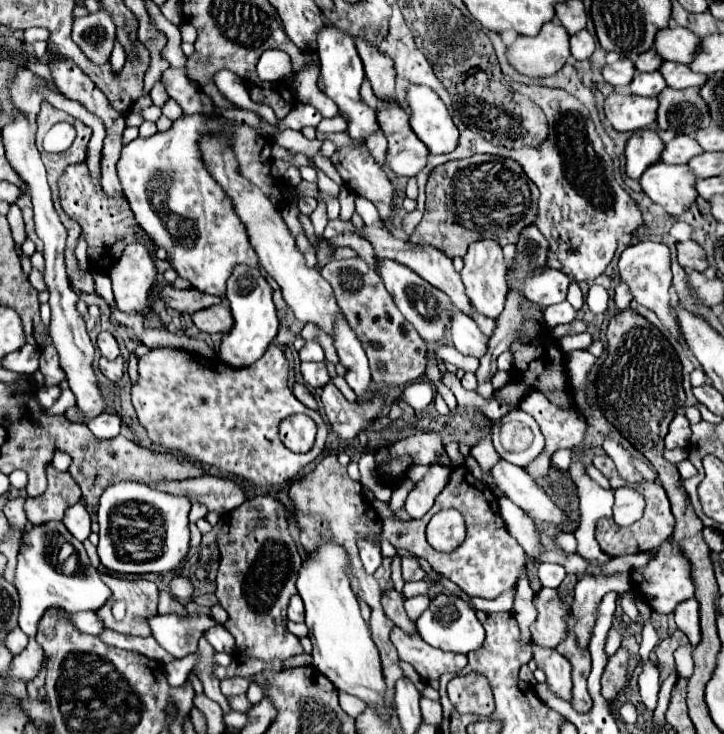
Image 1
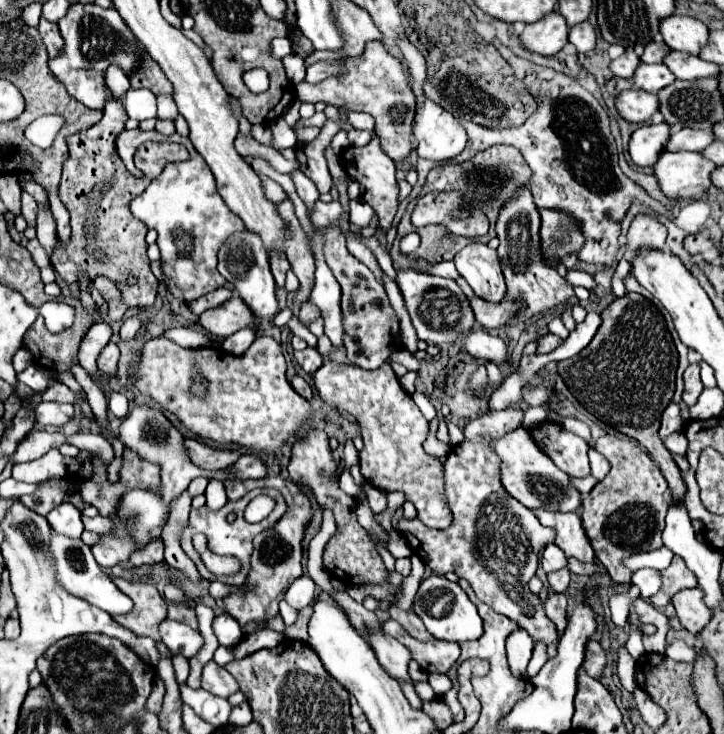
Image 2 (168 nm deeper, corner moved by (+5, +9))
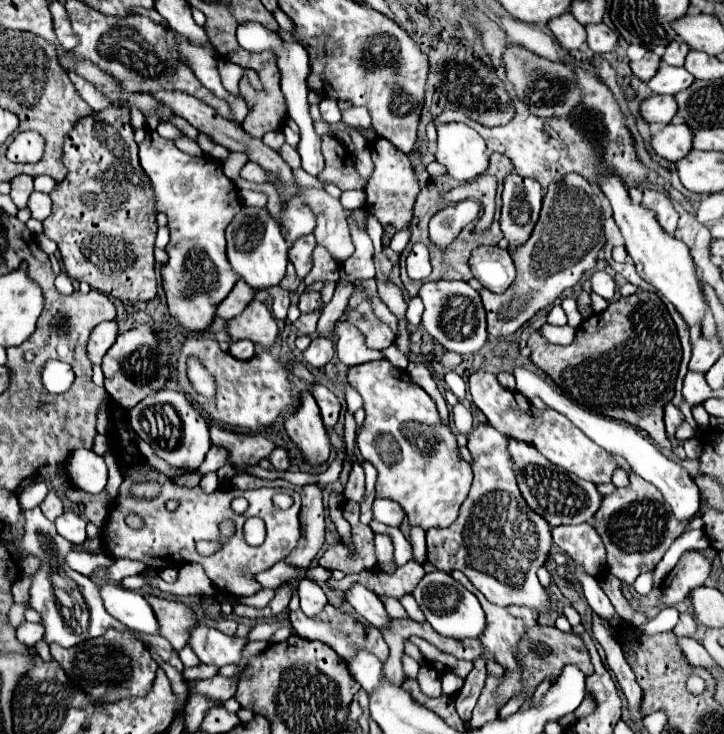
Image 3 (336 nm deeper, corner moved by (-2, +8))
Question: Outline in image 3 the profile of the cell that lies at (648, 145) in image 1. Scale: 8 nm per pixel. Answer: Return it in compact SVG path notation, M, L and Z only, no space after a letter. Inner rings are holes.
M668 124L662 126L652 136L652 148L658 156L676 162L692 150L692 130L686 124Z

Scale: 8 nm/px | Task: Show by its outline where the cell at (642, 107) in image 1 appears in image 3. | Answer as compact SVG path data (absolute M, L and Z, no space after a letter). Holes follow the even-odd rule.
M650 96L640 104L640 114L650 124L670 124L678 112L674 96Z

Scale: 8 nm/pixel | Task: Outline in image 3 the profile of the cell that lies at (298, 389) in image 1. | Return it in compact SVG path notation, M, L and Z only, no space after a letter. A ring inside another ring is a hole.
M314 384L312 388L312 396L316 398L318 406L320 406L320 412L322 412L322 422L326 426L326 430L332 430L336 420L338 420L338 414L340 414L340 402L338 398L322 384Z

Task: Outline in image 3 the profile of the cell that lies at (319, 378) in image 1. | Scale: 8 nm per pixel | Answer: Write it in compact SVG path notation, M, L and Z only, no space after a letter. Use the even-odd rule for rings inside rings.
M314 336L304 350L304 360L314 368L324 368L334 358L334 342L330 336Z

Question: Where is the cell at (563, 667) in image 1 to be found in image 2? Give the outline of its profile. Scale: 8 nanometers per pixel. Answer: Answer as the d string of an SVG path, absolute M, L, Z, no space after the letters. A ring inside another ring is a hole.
M503 409L485 413L465 427L465 441L451 449L445 467L445 501L453 507L453 523L447 531L425 527L417 517L397 521L397 531L407 539L415 555L419 555L435 575L453 571L467 579L475 595L497 613L513 619L525 629L535 643L551 645L559 639L553 621L541 613L541 601L527 587L537 569L537 553L543 545L555 541L555 529L543 527L531 509L517 503L501 489L499 465L495 453L489 449L485 437L503 437L521 427L523 413Z

